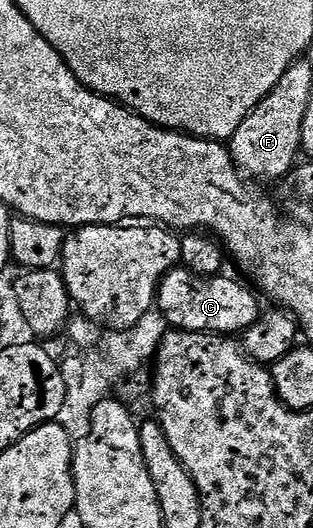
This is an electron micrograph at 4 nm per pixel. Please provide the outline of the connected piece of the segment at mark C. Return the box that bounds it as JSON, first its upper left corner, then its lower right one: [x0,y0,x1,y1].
[157,267,259,335]

